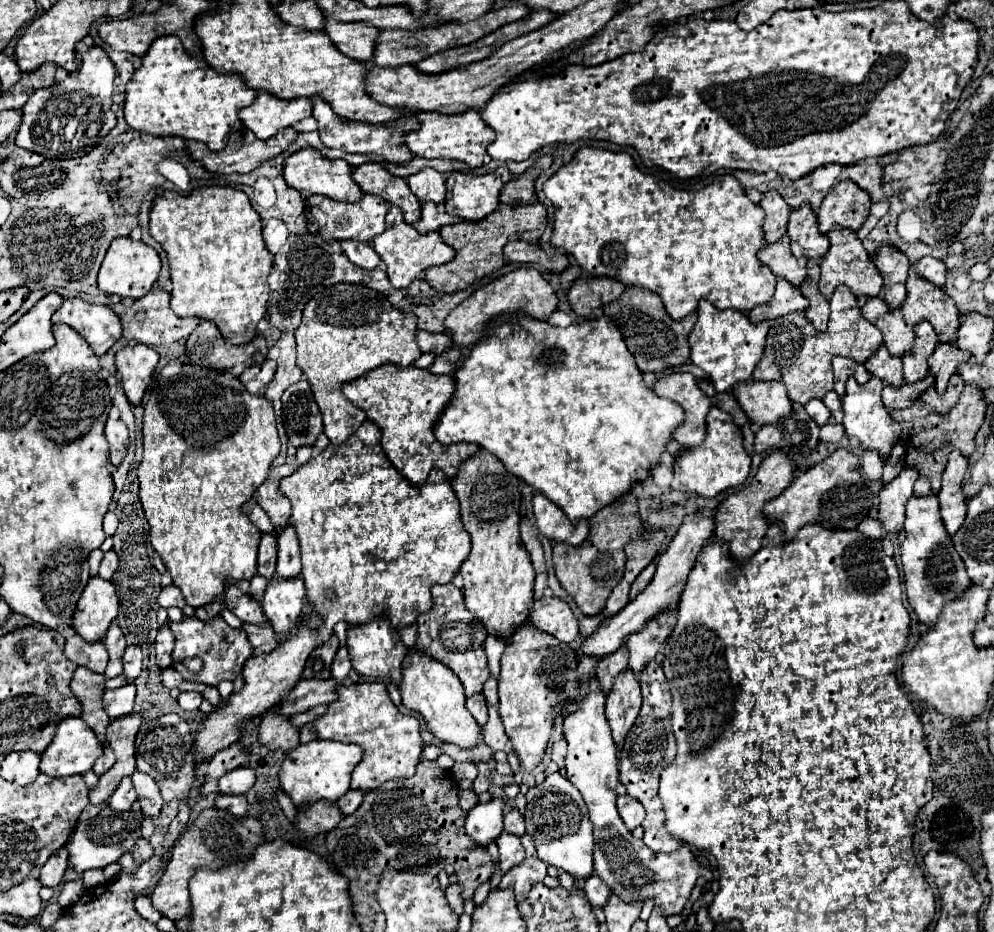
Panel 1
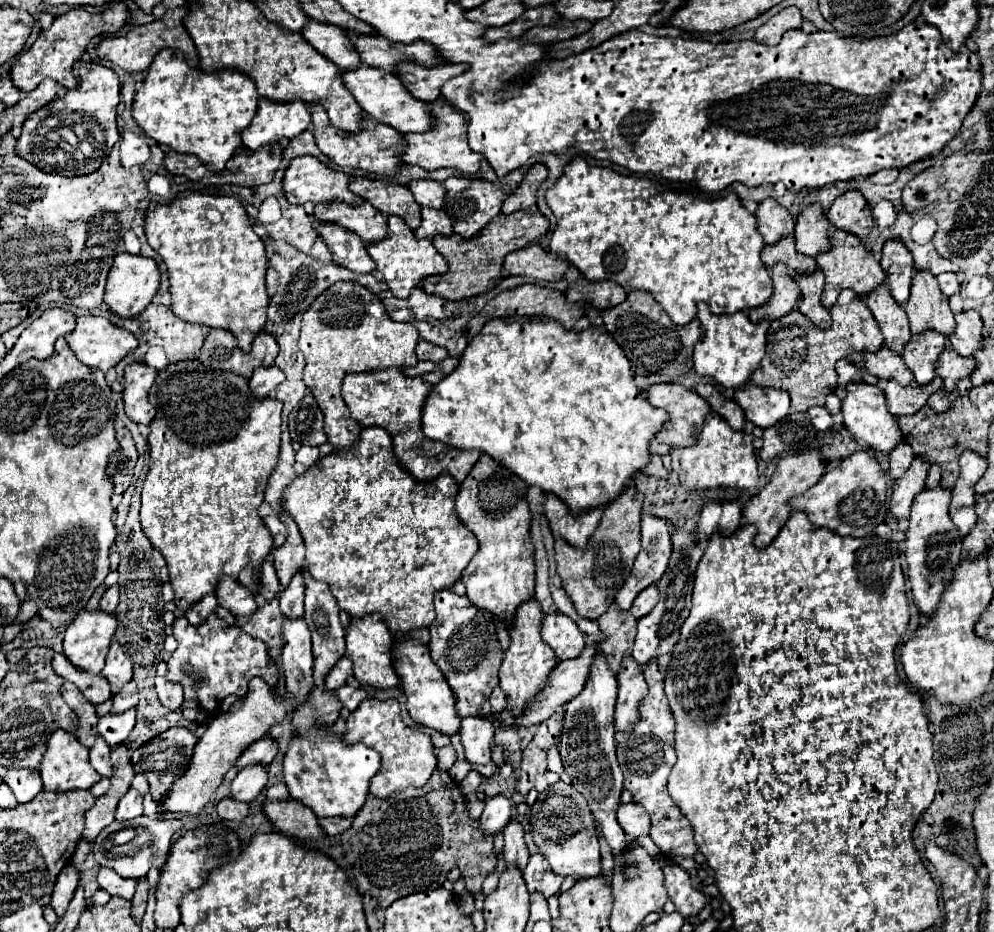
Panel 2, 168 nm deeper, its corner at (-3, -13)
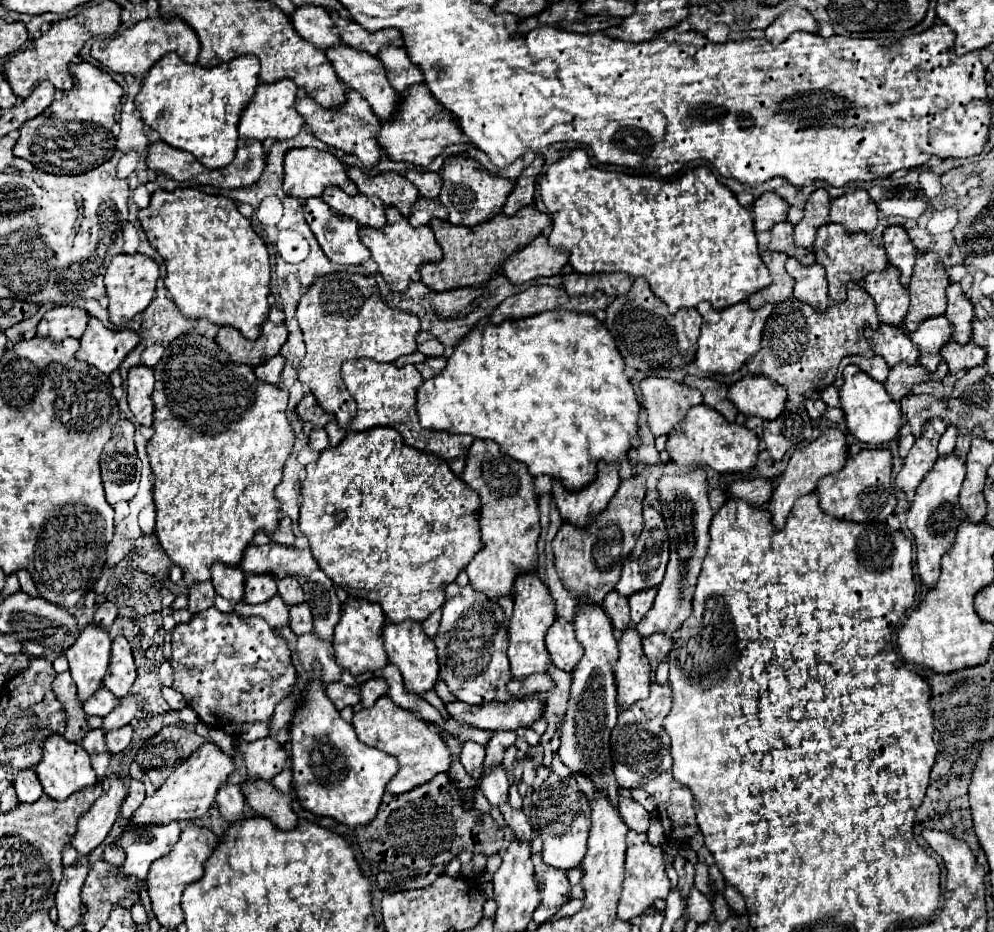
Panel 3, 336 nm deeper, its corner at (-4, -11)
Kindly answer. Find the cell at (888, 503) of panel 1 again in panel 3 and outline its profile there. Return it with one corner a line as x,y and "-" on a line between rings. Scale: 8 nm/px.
935,417
931,421
925,423
921,437
915,441
913,449
909,451
909,455
905,457
903,469
899,471
895,485
903,491
915,491
921,483
921,479
925,477
925,473
933,467
933,463
937,461
937,443
941,439
941,435
945,433
945,423
943,419

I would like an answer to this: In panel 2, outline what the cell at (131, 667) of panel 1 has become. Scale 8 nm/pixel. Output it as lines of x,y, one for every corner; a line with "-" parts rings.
128,681
120,689
120,693
116,693
112,697
112,703
114,703
112,705
114,713
122,713
122,711
126,711
130,707
136,707
138,705
138,687
136,687
136,681

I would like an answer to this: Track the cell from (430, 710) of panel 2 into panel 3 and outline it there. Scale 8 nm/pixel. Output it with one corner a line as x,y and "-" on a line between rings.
401,621
401,623
387,623
383,627
383,643
385,651
391,663
395,663
403,675
405,689
409,693
421,695
429,689
433,689
437,675
439,675
439,665
437,665
437,647
433,639
429,639
417,621

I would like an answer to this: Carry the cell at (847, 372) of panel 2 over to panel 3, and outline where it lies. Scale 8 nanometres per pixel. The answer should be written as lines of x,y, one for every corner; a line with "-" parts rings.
875,355
875,357
871,357
871,359
867,359
867,357
845,357
843,361
841,361
841,367
839,367
839,373
837,373
837,379
835,379
835,387
839,389
841,387
841,383
843,383
843,377
841,377
841,373
843,373
843,369
849,365
849,363
855,363
857,367
861,367
867,375
871,375
875,381
885,381
887,379
887,373
889,373
889,367
887,367
887,363
885,363
885,359
883,357
879,357
879,355

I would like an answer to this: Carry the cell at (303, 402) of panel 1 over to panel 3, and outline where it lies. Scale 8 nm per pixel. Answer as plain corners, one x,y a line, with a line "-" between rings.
309,393
301,399
301,403
297,405
297,415
305,421
311,423
313,427
325,427
329,423
329,419
333,419
335,415
329,415
319,403
317,399

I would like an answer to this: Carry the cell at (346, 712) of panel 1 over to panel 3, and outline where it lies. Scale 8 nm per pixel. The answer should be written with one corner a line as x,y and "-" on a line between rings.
381,695
371,709
363,709
355,713
353,727
357,731
359,741
369,747
381,749
389,755
395,755
399,761
399,773
391,779
387,791
393,795
407,793
427,781
431,781
437,773
447,773
453,761
451,749
445,745
443,735
437,729
431,729
425,719
419,719
413,711
405,711
397,707
389,695

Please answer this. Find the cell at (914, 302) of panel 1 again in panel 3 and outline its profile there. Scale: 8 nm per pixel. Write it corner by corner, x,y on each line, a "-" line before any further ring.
919,253
915,261
915,271
909,283
911,305
905,315
905,329
911,333
917,325
929,317
943,315
945,311
945,289
949,279
945,277
945,267
939,255

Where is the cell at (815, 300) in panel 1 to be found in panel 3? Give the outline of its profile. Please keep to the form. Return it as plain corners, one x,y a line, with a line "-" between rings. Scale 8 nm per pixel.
787,259
787,271
795,279
793,295
805,303
809,303
817,311
825,311
827,307
827,279
825,279
825,267
819,263
813,263
809,267
803,267
797,259

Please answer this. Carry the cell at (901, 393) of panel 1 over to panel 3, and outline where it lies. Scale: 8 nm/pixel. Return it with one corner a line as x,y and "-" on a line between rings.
899,363
899,365
889,369
885,389
889,391
889,395
895,401
901,401
905,395
909,395
909,389
915,383
923,383
923,381
929,381
929,379
931,379
931,373
925,367
921,367
919,363
915,363
915,365

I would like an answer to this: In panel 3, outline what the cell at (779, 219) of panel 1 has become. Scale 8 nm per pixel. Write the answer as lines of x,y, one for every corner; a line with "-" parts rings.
763,193
753,203
755,229
769,231
773,227
773,223
787,219
787,211
789,211
789,205
783,197
779,197
777,193

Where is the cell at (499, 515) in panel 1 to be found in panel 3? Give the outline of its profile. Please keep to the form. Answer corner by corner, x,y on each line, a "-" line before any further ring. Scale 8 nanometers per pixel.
475,439
461,479
479,493
481,497
481,543
483,547
467,565
467,575
477,591
483,591
489,599
499,599
501,595
513,593
513,583
517,573
533,571
537,563
537,539
539,539
539,509
535,483
529,475
525,463
503,455
495,441

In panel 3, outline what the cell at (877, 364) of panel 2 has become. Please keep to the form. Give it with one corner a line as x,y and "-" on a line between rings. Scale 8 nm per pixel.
879,323
877,329
865,329
867,339
871,341
871,347
877,355
881,355
889,367
897,363
917,363
919,359
919,349
913,345
909,335
905,333
903,327

